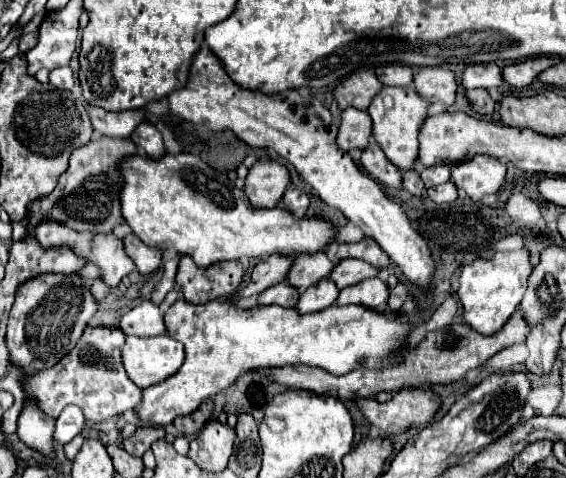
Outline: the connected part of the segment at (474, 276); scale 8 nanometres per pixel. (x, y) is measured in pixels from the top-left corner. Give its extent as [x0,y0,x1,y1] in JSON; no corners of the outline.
[458,249,532,335]

